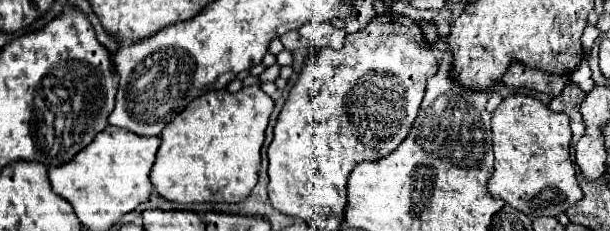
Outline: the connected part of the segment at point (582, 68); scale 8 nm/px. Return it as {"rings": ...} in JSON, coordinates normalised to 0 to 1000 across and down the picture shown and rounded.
{"rings":[[[954,268],[938,320],[934,320],[934,346],[941,355],[941,364],[948,364],[957,398],[967,398],[970,381],[974,381],[974,355],[970,355],[970,338],[967,338],[967,294],[964,294],[964,277],[961,268]]]}

